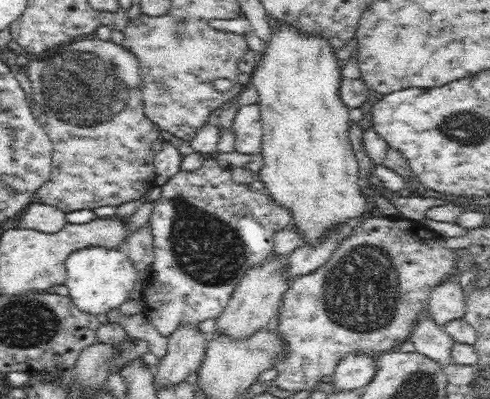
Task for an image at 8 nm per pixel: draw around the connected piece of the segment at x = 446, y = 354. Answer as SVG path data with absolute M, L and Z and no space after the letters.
M426 314L417 320L412 329L410 340L415 346L415 352L435 360L437 363L451 358L454 339L446 334L444 325L438 325Z

